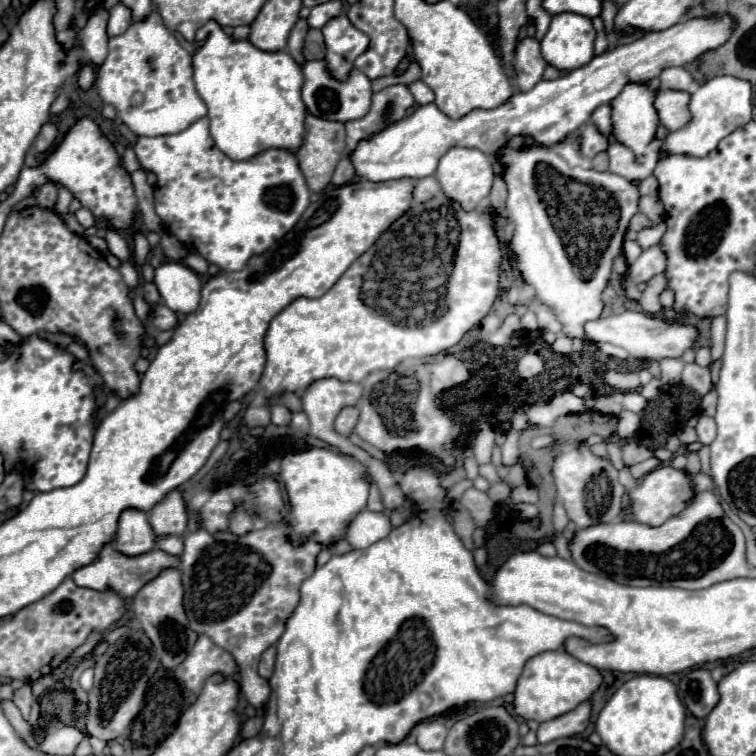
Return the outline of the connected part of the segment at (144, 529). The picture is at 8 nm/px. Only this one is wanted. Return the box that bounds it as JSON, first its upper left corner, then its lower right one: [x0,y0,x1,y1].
[114,510,156,556]

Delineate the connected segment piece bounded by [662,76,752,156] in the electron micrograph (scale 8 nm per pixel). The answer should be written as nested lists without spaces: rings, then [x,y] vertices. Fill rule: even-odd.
[[[716,76],[692,94],[690,112],[690,124],[668,134],[666,144],[662,148],[664,152],[688,156],[706,156],[708,152],[712,152],[722,138],[752,120],[752,84],[736,76]]]

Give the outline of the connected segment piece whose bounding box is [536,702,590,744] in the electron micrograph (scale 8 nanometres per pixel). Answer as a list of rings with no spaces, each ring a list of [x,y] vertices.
[[[582,702],[572,712],[562,714],[554,720],[542,722],[540,728],[536,730],[538,744],[548,744],[556,738],[566,738],[566,736],[574,736],[574,734],[584,732],[584,728],[588,726],[588,718],[590,718],[590,702]]]

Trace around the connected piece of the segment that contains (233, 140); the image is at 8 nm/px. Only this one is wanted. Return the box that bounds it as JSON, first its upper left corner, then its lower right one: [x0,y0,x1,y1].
[194,20,306,162]

